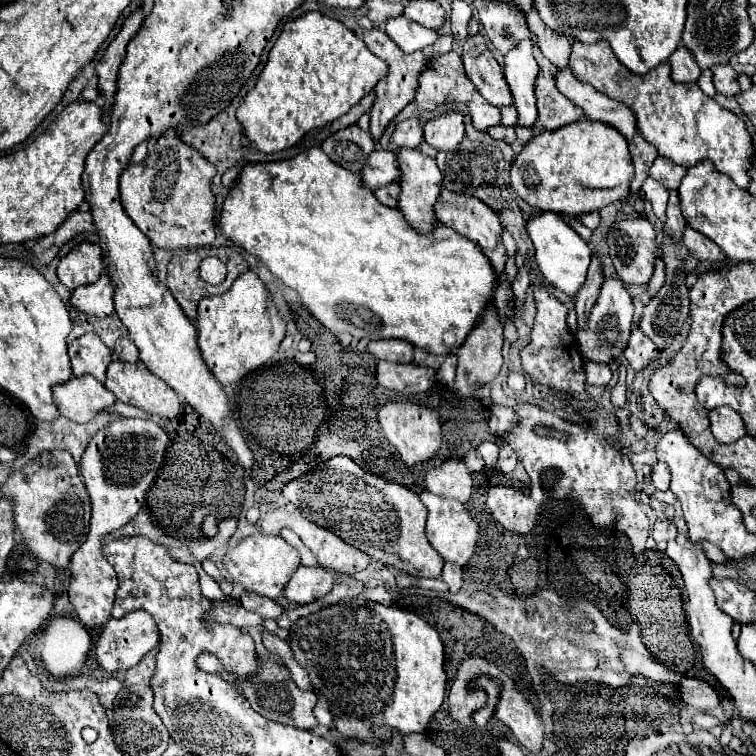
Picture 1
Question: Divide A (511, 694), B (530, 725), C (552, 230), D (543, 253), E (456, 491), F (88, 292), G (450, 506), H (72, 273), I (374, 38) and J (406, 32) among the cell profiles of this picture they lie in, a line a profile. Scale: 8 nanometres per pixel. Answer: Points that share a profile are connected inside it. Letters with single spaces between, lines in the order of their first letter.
A B
C D
E
F
G
H
I
J

